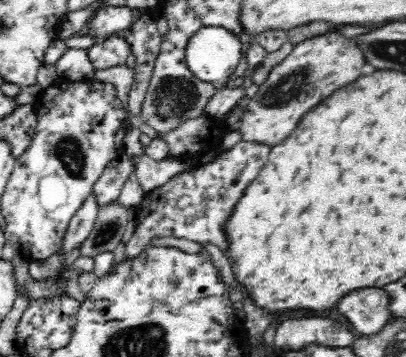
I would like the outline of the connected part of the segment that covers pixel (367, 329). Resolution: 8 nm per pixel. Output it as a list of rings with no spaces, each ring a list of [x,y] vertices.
[[[376,287],[354,291],[337,304],[337,309],[356,333],[366,337],[376,337],[390,322],[386,294]]]

